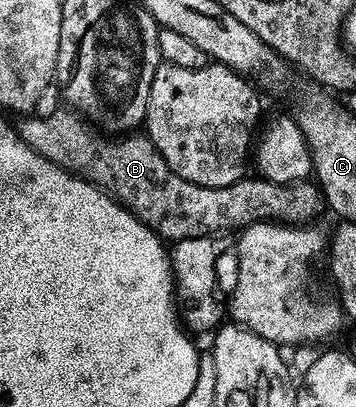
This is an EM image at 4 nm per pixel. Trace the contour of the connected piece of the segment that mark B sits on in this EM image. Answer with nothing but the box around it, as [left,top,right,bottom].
[19,110,323,244]

